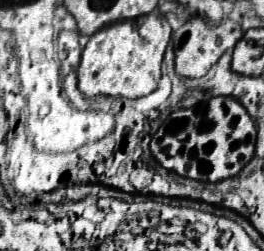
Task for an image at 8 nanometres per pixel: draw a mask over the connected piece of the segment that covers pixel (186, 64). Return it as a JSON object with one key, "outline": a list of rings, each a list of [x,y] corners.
{"outline":[[[203,16],[189,18],[173,36],[175,48],[175,70],[187,78],[201,78],[209,72],[209,68],[225,54],[225,50],[233,48],[243,38],[243,28],[237,22],[225,22],[219,26],[209,26]]]}

